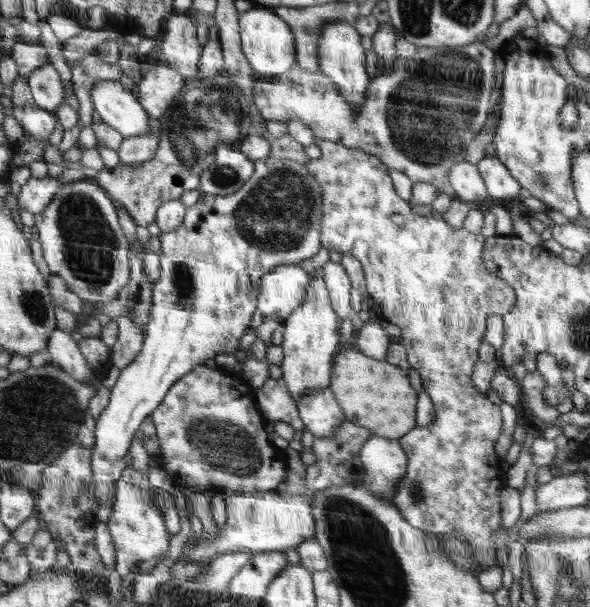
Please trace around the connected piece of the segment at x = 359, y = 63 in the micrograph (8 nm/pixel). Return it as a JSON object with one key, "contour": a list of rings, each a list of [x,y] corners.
{"contour":[[[336,21],[328,23],[319,36],[317,50],[319,50],[320,73],[332,79],[338,92],[351,104],[353,112],[357,113],[364,98],[366,98],[367,84],[371,79],[366,72],[366,50],[360,44],[361,34],[353,23]]]}

